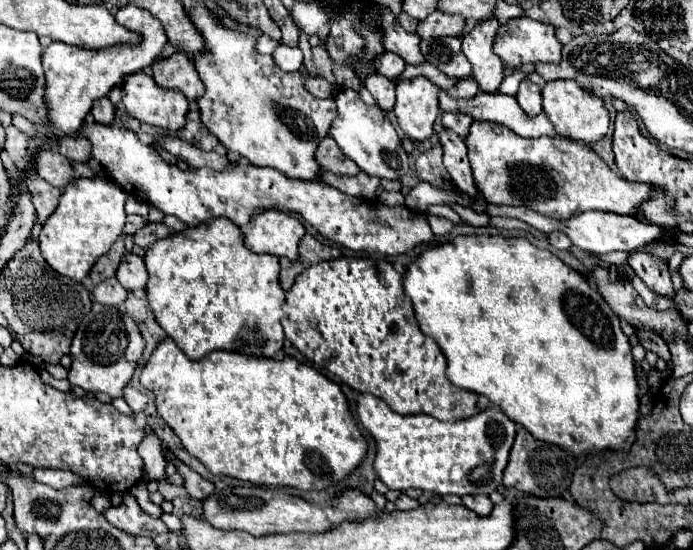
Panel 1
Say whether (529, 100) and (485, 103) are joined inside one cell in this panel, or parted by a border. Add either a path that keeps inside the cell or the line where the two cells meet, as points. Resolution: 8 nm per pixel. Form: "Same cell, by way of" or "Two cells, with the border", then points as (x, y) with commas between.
Two cells, with the border (515, 96), (518, 104), (528, 116), (538, 116), (538, 114), (543, 113)

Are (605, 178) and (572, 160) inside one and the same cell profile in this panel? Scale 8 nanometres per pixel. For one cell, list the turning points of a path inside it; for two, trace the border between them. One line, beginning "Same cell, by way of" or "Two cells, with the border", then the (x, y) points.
Same cell, by way of (597, 161)

